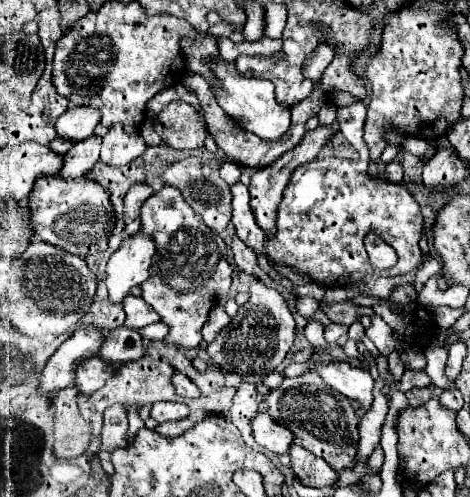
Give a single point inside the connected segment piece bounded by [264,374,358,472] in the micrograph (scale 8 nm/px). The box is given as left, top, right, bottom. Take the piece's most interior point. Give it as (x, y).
(323, 421)

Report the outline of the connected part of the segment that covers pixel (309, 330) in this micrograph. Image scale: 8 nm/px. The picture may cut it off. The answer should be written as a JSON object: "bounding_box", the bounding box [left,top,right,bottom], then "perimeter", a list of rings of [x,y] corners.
{"bounding_box":[304,320,326,348],"perimeter":[[[310,320],[308,326],[306,326],[306,330],[304,330],[304,336],[306,336],[306,340],[308,340],[314,348],[326,346],[326,340],[324,340],[324,324],[320,324],[320,322]]]}

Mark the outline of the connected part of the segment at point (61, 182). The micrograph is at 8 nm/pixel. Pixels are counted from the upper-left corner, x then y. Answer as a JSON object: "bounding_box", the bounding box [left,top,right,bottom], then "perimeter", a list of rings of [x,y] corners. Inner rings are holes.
{"bounding_box":[28,176,114,256],"perimeter":[[[44,176],[34,184],[34,192],[28,196],[28,208],[32,216],[34,234],[46,244],[54,244],[70,254],[88,256],[100,252],[108,244],[108,236],[114,226],[114,210],[108,200],[108,192],[86,178],[64,180],[62,176]]]}

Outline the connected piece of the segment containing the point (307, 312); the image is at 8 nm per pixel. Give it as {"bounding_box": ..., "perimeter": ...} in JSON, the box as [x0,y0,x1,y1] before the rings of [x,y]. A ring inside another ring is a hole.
{"bounding_box":[296,296,320,320],"perimeter":[[[302,296],[302,298],[296,300],[296,310],[298,310],[298,314],[300,314],[302,318],[306,318],[306,320],[308,320],[318,308],[320,308],[320,304],[318,304],[314,298],[310,298],[310,296]]]}

